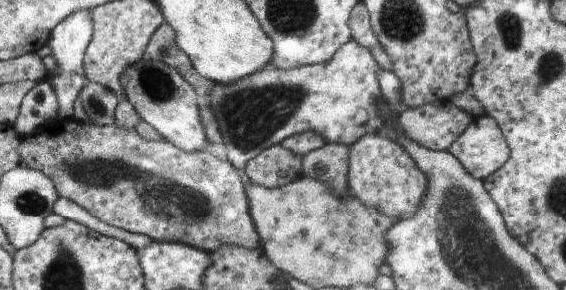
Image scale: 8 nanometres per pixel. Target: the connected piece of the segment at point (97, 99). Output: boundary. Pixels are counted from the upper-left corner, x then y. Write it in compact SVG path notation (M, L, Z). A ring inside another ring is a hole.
M87 81L80 90L79 97L88 116L88 123L95 126L114 124L115 109L120 99L124 99L124 96L116 95L95 81Z

